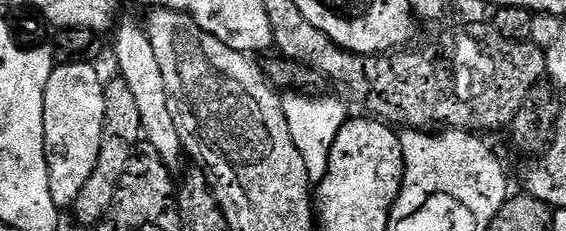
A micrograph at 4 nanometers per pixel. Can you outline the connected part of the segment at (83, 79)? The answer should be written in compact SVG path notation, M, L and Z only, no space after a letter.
M63 62L55 66L44 89L44 149L48 161L48 189L52 193L52 201L59 209L73 208L76 197L80 197L80 189L84 189L88 177L92 177L92 169L96 169L96 161L100 157L105 89L104 79L98 76L96 68L94 63Z

